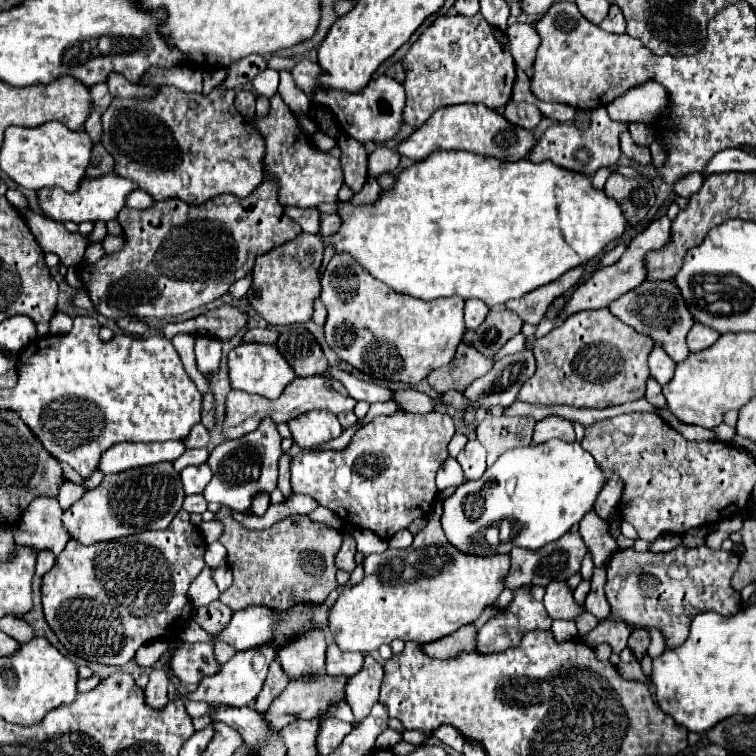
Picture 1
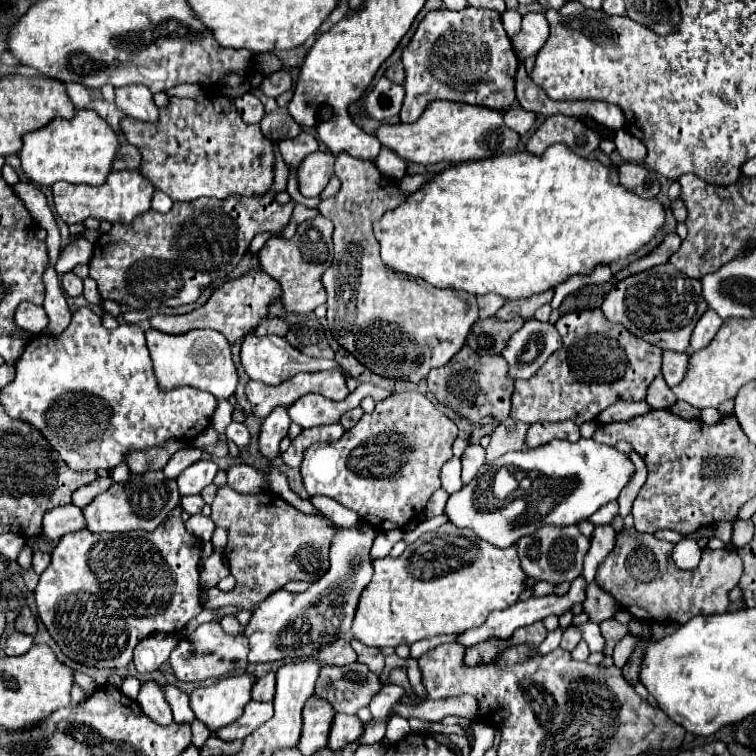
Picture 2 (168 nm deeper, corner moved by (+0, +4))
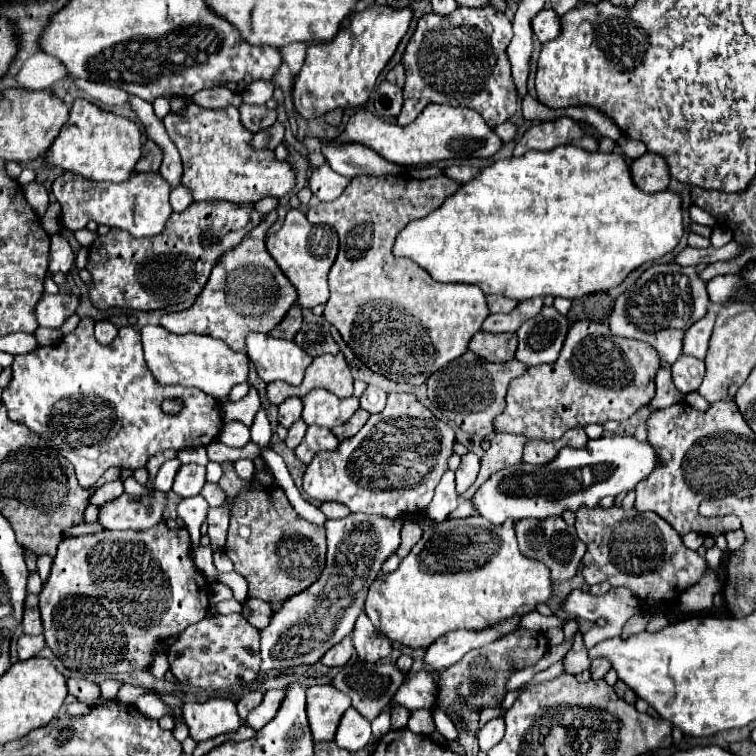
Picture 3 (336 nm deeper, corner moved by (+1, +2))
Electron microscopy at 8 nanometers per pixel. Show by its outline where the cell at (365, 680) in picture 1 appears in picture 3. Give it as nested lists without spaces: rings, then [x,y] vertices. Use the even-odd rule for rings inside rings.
[[[362,612],[356,620],[352,640],[358,656],[366,662],[378,662],[382,660],[382,656],[388,656],[392,652],[390,640],[382,636],[382,632],[370,622],[366,612]]]

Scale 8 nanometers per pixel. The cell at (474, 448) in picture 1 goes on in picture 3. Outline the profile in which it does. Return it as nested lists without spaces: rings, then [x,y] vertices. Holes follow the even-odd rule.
[[[472,452],[464,454],[462,462],[456,470],[456,492],[458,494],[464,494],[474,484],[476,476],[478,476],[478,470],[480,470],[480,458]]]

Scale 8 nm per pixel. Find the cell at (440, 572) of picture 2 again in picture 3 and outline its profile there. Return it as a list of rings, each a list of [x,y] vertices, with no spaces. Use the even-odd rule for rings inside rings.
[[[480,514],[470,518],[454,518],[442,522],[438,528],[424,532],[420,542],[410,550],[410,554],[400,562],[398,570],[380,576],[370,586],[366,598],[366,614],[392,642],[424,648],[430,646],[436,638],[452,630],[486,630],[500,624],[502,620],[528,614],[536,610],[538,604],[548,604],[554,596],[554,582],[550,570],[544,562],[532,560],[518,550],[514,522],[506,520],[500,526],[494,526]]]

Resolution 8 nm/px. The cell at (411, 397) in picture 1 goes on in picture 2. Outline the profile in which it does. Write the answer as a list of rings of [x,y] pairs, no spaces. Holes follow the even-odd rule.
[[[359,384],[357,390],[351,392],[341,402],[327,400],[325,396],[319,396],[319,394],[307,394],[303,398],[299,398],[287,412],[289,412],[291,422],[299,424],[305,430],[305,428],[313,428],[313,426],[323,426],[323,424],[339,422],[341,414],[351,410],[351,408],[357,408],[359,402],[365,396],[371,396],[375,402],[381,402],[381,400],[385,400],[391,394],[393,392],[377,388],[373,384]]]

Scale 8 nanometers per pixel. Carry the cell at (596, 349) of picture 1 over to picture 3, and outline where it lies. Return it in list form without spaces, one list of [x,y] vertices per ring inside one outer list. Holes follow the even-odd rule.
[[[574,322],[570,326],[570,334],[566,336],[566,342],[564,342],[564,348],[562,348],[562,354],[558,356],[558,360],[554,364],[540,364],[540,366],[532,366],[526,374],[522,374],[520,378],[516,378],[510,388],[508,388],[508,396],[506,396],[506,410],[494,420],[494,432],[506,432],[506,434],[522,434],[526,436],[528,440],[558,440],[566,430],[570,428],[576,428],[576,426],[588,426],[588,424],[602,424],[606,420],[626,420],[630,418],[632,414],[636,414],[642,406],[646,406],[652,398],[654,398],[654,376],[660,368],[660,358],[658,358],[658,352],[646,344],[646,342],[640,342],[640,340],[628,340],[628,338],[618,338],[610,332],[608,324],[596,324],[596,322]]]

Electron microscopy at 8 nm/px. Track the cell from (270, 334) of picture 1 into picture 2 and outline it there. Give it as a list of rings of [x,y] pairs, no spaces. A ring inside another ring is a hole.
[[[265,318],[259,322],[259,326],[255,328],[255,334],[257,336],[265,336],[265,334],[279,334],[279,336],[285,336],[289,330],[289,324],[281,318]]]

